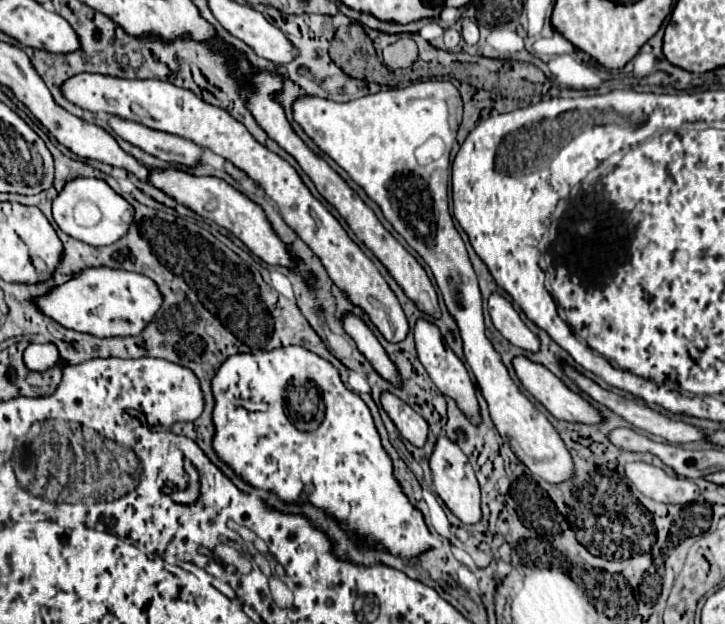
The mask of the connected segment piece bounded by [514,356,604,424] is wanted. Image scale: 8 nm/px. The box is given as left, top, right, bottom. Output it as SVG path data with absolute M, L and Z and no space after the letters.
M518 356L514 358L514 370L516 370L516 376L520 378L520 382L524 384L524 388L538 400L542 402L542 406L546 406L546 410L558 418L558 420L566 420L566 422L580 422L580 424L600 424L604 422L604 416L602 412L590 404L588 400L584 400L580 394L572 392L558 376L554 376L548 368L544 368L542 364L534 364L530 362L528 358L524 356Z

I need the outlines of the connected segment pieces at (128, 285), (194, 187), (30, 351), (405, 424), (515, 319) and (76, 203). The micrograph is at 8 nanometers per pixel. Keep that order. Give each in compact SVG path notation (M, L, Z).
M100 266L100 268L84 268L84 272L76 272L62 286L54 286L48 294L32 298L32 304L36 304L36 308L44 316L56 320L64 328L106 338L106 336L140 334L144 326L158 312L162 304L162 296L156 284L148 276Z
M150 170L150 182L160 188L164 194L172 196L178 204L188 206L202 218L210 218L222 228L230 230L234 236L238 236L252 254L256 254L260 260L264 260L270 266L286 266L296 268L298 258L290 252L288 244L274 232L270 220L266 218L264 210L252 202L248 196L232 188L228 182L220 178L198 178L182 170Z
M31 342L23 354L26 367L32 372L39 372L39 367L47 367L47 361L59 359L57 347L53 343Z
M390 392L382 394L382 406L388 412L388 416L392 418L392 422L396 424L396 428L400 430L400 434L414 446L424 446L426 436L428 436L428 424L426 420L416 414L406 402L402 402L400 398L396 398Z
M498 294L490 296L488 312L490 312L490 318L492 318L496 330L508 342L512 342L514 346L518 346L526 352L538 352L540 350L538 336L522 322L518 312L512 308L512 304L506 298L502 298Z
M76 178L66 182L52 202L52 216L58 228L90 246L106 246L122 238L132 222L132 214L132 206L98 178Z

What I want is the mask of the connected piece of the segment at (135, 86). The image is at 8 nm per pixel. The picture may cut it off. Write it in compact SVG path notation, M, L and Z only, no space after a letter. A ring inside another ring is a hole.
M78 74L72 76L62 86L64 96L84 110L96 114L104 112L110 116L120 116L122 120L132 120L144 124L152 130L176 134L196 142L202 148L210 148L214 154L236 164L248 178L252 178L268 198L272 198L284 222L310 246L310 250L322 260L326 272L342 288L348 298L366 310L370 320L382 332L388 342L400 342L408 334L406 316L398 304L396 294L390 290L378 268L362 252L362 248L346 234L340 222L328 212L328 208L312 196L308 186L302 182L298 172L278 154L270 152L266 146L256 142L242 122L232 118L224 108L212 106L198 98L186 88L178 88L164 80L124 80L98 74Z

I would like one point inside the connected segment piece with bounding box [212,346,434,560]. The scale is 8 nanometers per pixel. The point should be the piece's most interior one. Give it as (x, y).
(341, 467)

